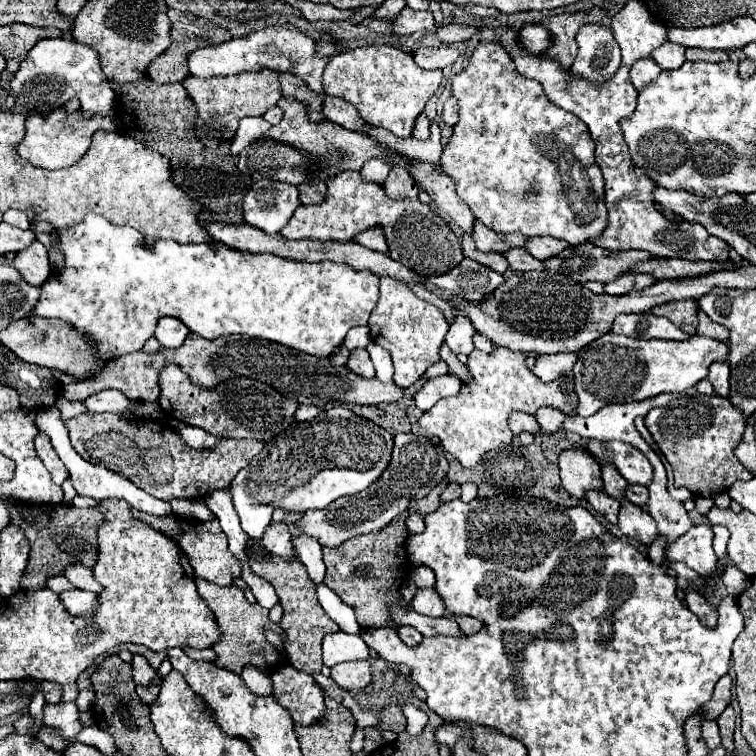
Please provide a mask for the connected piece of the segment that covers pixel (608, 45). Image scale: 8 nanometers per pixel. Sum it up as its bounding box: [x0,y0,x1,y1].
[571,25,621,83]

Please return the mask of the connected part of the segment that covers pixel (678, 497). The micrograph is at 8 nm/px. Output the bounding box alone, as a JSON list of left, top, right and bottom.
[667,471,693,501]

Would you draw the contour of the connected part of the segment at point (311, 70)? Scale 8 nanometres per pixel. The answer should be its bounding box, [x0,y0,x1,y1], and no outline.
[187,25,329,93]

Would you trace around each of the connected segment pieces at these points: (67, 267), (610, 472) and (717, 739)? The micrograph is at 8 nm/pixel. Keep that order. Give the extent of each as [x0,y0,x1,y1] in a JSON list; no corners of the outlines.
[[35,213,379,357],[601,463,627,497],[703,719,721,751]]

